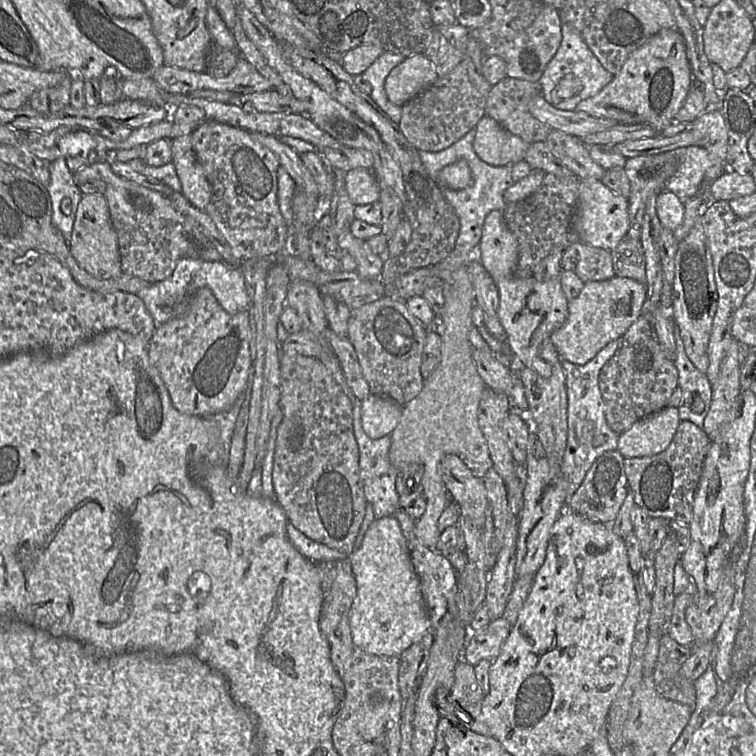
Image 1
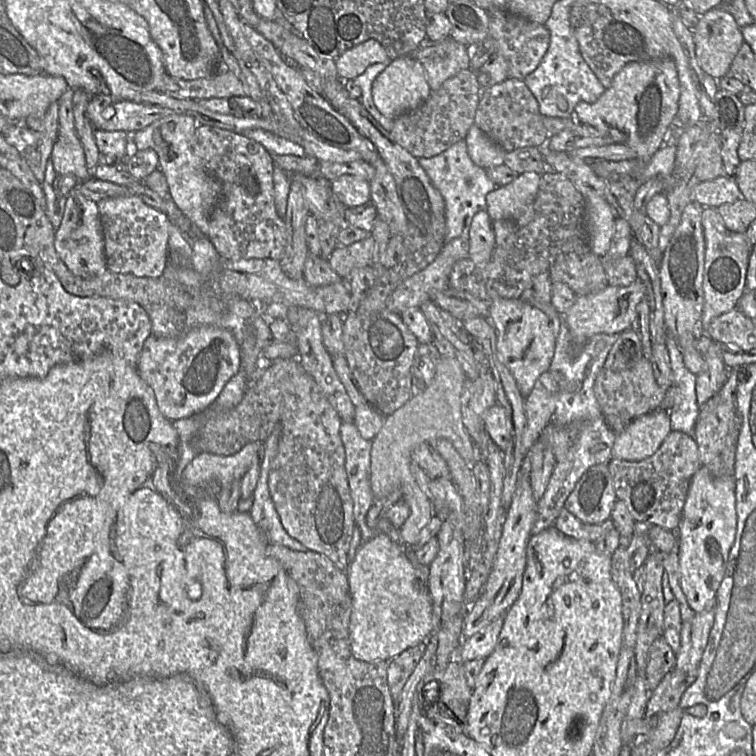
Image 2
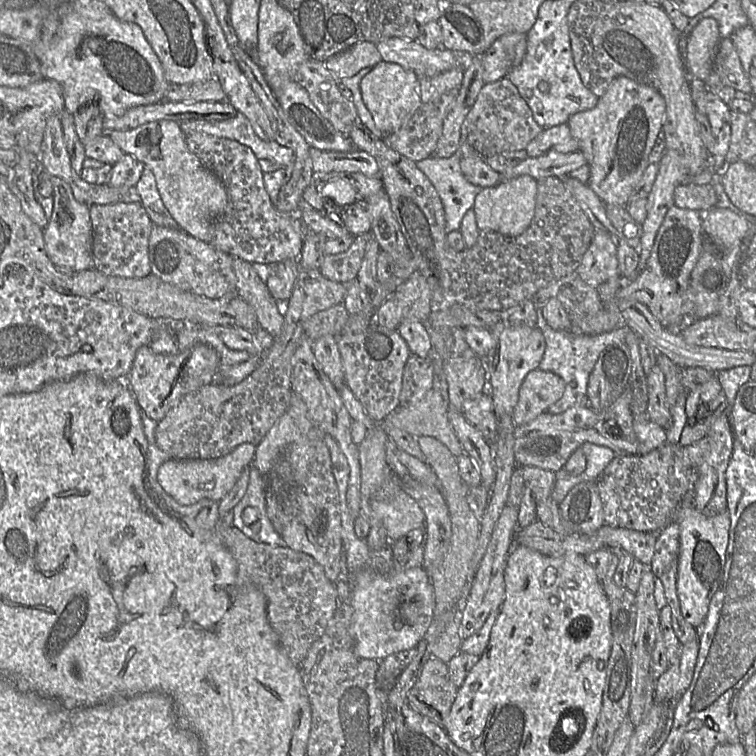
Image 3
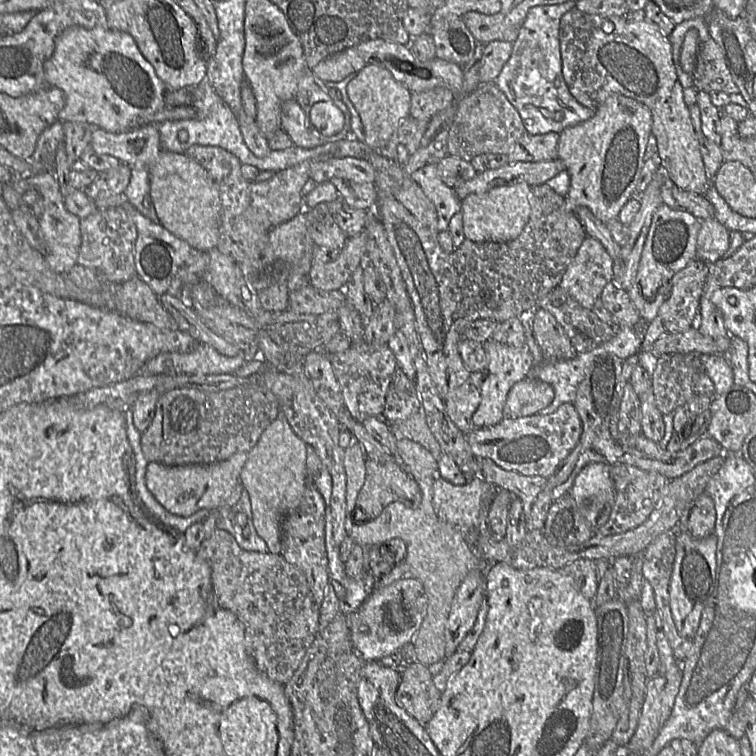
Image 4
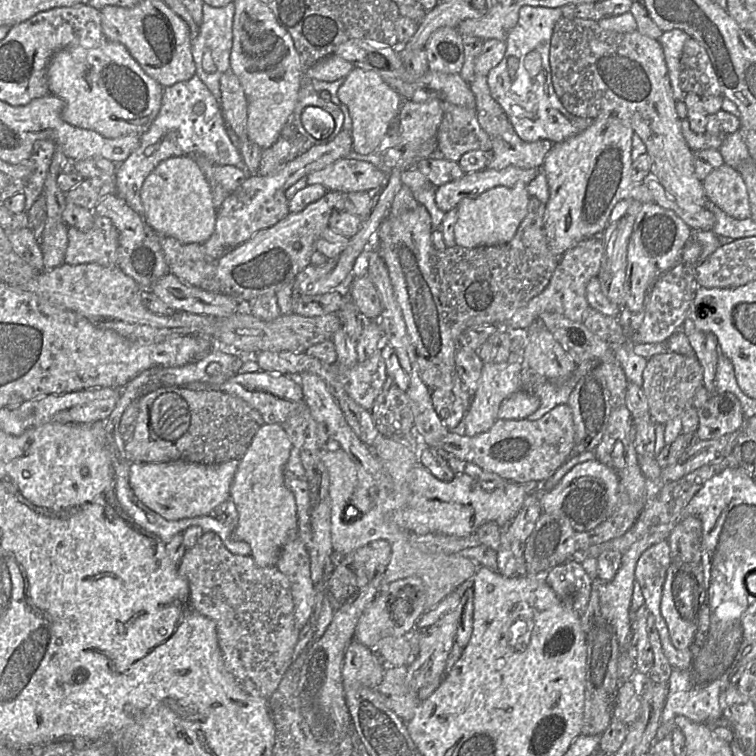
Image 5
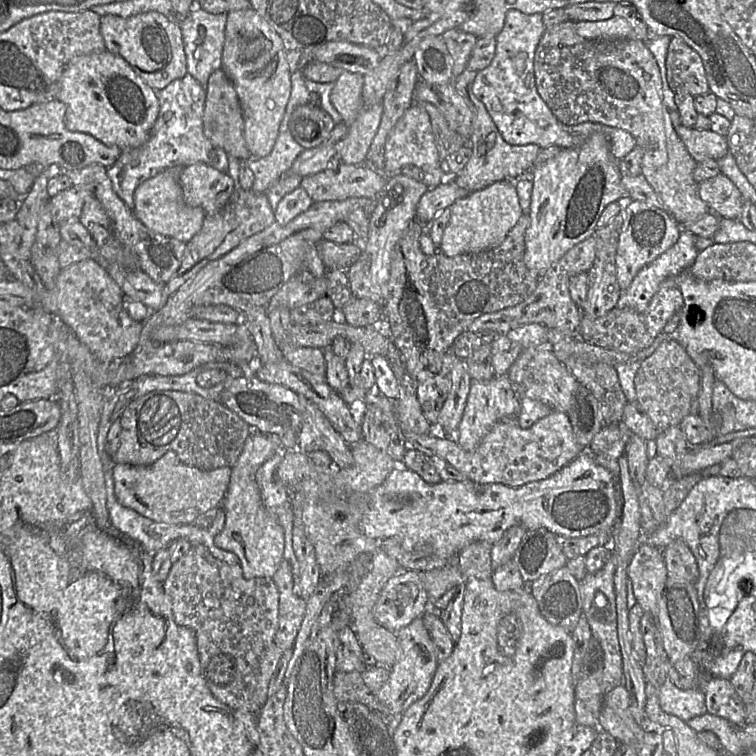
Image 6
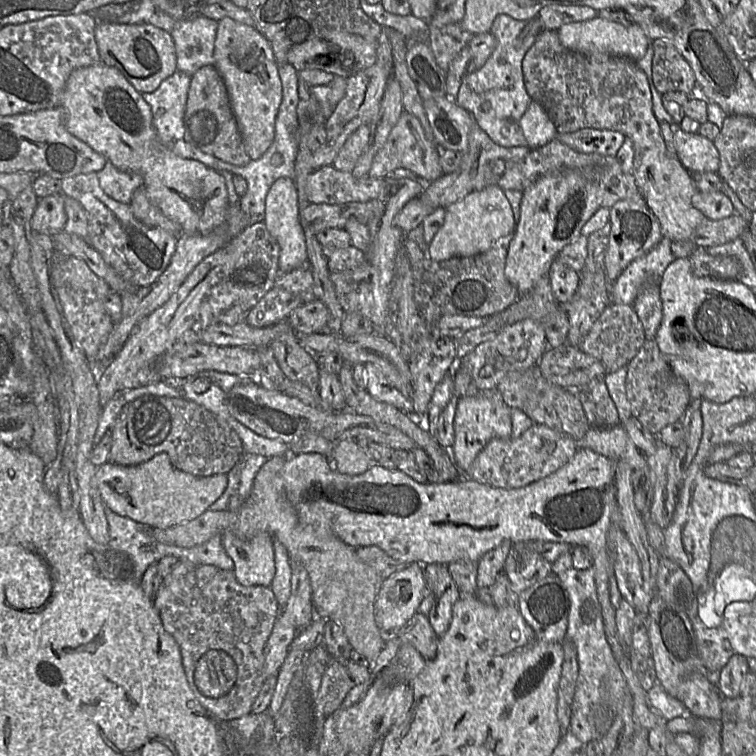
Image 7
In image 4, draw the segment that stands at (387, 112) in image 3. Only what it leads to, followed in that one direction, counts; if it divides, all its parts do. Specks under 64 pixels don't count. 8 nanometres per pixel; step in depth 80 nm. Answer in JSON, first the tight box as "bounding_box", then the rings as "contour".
{"bounding_box":[346,65,412,149],"contour":[[[366,65],[347,84],[346,92],[359,114],[363,127],[363,139],[358,141],[369,149],[382,149],[400,123],[409,117],[412,93],[384,67]]]}

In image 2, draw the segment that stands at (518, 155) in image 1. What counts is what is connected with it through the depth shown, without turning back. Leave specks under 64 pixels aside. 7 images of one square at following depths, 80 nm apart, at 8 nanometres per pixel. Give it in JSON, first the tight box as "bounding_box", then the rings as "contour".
{"bounding_box":[464,125,506,169],"contour":[[[473,125],[464,140],[468,154],[476,165],[484,169],[503,165],[506,151],[493,142],[478,126]]]}

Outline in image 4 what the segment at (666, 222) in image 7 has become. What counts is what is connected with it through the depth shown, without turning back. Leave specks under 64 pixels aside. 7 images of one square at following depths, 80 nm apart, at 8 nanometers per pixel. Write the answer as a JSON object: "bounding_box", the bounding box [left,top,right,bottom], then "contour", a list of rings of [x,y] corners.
{"bounding_box":[559,8,709,195],"contour":[[[571,8],[559,26],[562,76],[572,96],[583,106],[596,110],[612,95],[623,95],[646,105],[651,111],[651,135],[656,138],[657,159],[668,180],[683,191],[705,195],[709,179],[700,152],[700,141],[691,122],[689,108],[684,101],[684,88],[676,72],[672,45],[658,25],[647,20],[632,20],[622,16],[602,17]]]}

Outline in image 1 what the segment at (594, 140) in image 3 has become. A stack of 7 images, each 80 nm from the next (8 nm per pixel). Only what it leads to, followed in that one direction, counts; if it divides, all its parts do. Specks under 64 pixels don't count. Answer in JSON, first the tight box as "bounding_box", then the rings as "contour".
{"bounding_box":[575,29,693,134],"contour":[[[662,29],[629,55],[622,69],[608,85],[594,97],[581,101],[575,110],[596,118],[612,118],[613,114],[617,114],[616,109],[624,110],[638,115],[642,124],[649,124],[657,134],[662,134],[674,122],[675,115],[683,105],[693,80],[683,35],[677,29]]]}

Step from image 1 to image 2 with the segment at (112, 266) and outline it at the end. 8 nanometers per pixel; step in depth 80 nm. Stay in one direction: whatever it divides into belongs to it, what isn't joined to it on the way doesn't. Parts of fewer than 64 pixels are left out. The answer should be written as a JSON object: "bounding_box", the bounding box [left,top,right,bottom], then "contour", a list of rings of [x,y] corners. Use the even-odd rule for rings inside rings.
{"bounding_box":[55,185,109,278],"contour":[[[78,185],[63,194],[66,201],[66,207],[60,203],[62,221],[55,232],[55,249],[67,266],[75,275],[83,278],[99,276],[109,271],[106,266],[104,253],[104,237],[100,221],[97,202],[92,201],[78,192]],[[70,195],[70,198],[67,198]]]}

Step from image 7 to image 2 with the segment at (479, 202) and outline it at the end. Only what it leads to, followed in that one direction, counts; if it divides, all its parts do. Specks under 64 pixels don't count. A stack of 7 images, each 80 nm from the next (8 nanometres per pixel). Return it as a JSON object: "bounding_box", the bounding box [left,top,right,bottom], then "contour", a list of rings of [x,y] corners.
{"bounding_box":[484,172,541,227],"contour":[[[536,172],[520,173],[509,184],[487,194],[484,211],[492,222],[509,219],[521,227],[529,224],[534,215],[534,199],[540,179],[541,174]]]}

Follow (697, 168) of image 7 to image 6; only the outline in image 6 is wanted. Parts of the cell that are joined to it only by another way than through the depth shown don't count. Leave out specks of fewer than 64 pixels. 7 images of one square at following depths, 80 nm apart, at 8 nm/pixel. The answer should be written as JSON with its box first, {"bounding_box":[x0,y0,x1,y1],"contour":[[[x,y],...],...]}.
{"bounding_box":[676,122,728,163],"contour":[[[679,122],[676,132],[696,163],[709,158],[719,160],[728,151],[726,137],[711,130],[696,130],[688,128]]]}

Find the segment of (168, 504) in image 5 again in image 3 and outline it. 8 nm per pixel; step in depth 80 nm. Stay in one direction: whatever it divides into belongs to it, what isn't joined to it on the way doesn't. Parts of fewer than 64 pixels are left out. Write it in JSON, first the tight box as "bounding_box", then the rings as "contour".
{"bounding_box":[157,443,256,505],"contour":[[[245,443],[221,458],[169,460],[159,467],[157,481],[162,489],[180,505],[193,505],[202,499],[220,501],[231,492],[243,471],[250,468],[255,451],[256,445]]]}

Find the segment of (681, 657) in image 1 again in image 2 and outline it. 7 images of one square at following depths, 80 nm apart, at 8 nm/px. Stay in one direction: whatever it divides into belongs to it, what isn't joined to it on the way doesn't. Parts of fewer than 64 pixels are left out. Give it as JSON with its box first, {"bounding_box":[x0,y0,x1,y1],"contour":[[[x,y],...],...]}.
{"bounding_box":[645,634,677,693],"contour":[[[661,634],[654,642],[645,670],[645,679],[651,693],[664,677],[675,668],[677,654]]]}

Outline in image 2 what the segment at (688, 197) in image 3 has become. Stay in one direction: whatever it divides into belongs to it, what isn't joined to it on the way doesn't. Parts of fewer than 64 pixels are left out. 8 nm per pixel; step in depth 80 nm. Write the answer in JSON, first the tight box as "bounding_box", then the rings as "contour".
{"bounding_box":[692,176,743,207],"contour":[[[720,176],[694,186],[692,200],[703,207],[719,207],[743,199],[733,176]]]}

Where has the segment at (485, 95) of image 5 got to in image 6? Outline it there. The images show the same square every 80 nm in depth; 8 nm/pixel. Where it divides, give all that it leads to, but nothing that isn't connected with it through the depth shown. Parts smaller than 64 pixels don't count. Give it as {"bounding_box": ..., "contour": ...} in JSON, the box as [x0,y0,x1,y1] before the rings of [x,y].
{"bounding_box":[448,64,542,192],"contour":[[[467,64],[465,70],[452,79],[455,89],[472,103],[474,119],[469,143],[472,150],[471,157],[465,167],[456,175],[450,175],[448,180],[454,181],[469,192],[482,189],[494,182],[514,181],[523,177],[526,172],[532,171],[537,155],[542,149],[537,144],[511,145],[503,139],[485,105],[472,93],[471,88],[477,73],[469,69]]]}

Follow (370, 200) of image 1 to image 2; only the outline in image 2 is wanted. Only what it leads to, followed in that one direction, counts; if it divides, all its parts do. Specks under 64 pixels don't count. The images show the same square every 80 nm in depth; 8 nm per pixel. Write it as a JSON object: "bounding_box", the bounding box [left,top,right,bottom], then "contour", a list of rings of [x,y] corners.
{"bounding_box":[329,175,371,207],"contour":[[[343,175],[332,180],[329,187],[345,207],[357,207],[371,200],[370,182],[354,175]]]}

